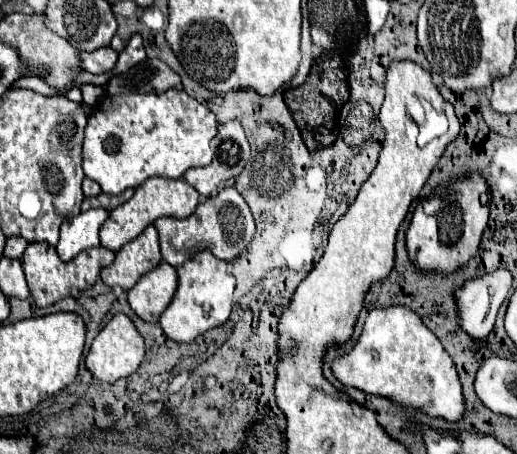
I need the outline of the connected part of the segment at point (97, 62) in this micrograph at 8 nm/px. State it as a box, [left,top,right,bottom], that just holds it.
[81,47,119,75]

